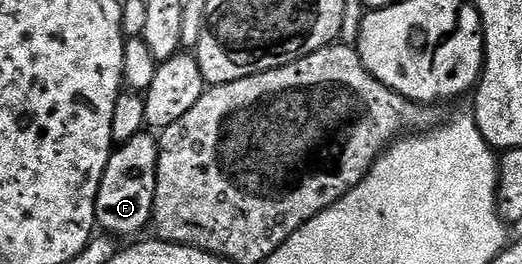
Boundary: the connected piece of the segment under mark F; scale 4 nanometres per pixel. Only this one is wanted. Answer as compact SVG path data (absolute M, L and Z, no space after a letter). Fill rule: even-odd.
M144 131L136 135L133 139L129 139L129 143L118 146L112 152L109 163L103 172L101 179L101 187L97 191L97 199L95 200L95 220L98 228L104 234L110 235L112 238L131 237L127 239L135 239L140 236L139 233L143 228L152 224L151 212L155 206L155 192L157 191L157 159L159 158L158 140L150 132Z

